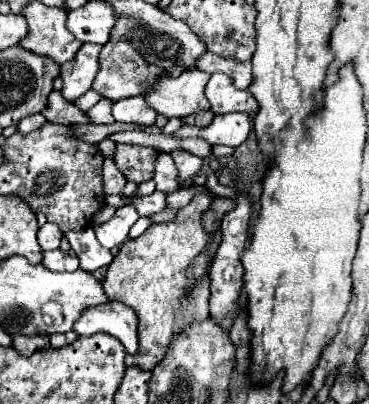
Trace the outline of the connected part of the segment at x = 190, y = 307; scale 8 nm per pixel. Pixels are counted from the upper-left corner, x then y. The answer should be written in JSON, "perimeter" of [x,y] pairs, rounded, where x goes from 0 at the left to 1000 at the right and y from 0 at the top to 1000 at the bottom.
{"perimeter":[[[569,475],[537,480],[509,510],[488,515],[482,540],[472,550],[412,554],[385,584],[341,594],[341,604],[325,609],[325,624],[293,658],[293,673],[276,698],[287,733],[352,757],[374,777],[379,856],[369,876],[341,876],[341,911],[374,906],[385,916],[412,916],[417,901],[428,901],[450,876],[472,822],[482,822],[493,802],[515,802],[515,792],[553,792],[564,782],[569,693],[553,688],[542,703],[520,708],[515,693],[504,693],[504,663],[537,629],[564,619],[569,609],[596,604],[596,574],[564,589],[553,584],[553,564],[542,550],[575,495],[580,480]]]}

